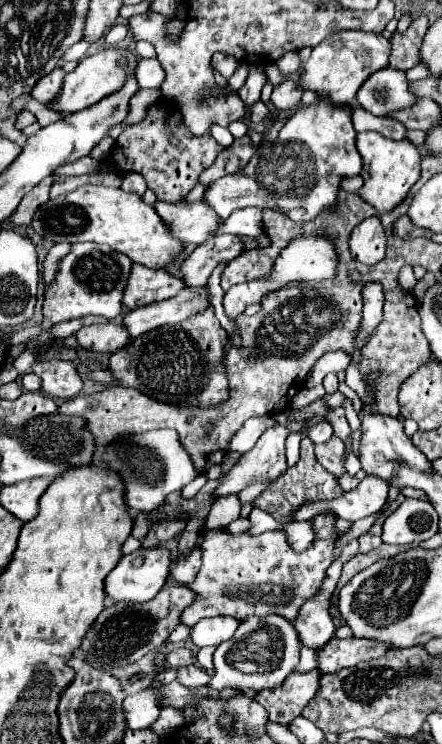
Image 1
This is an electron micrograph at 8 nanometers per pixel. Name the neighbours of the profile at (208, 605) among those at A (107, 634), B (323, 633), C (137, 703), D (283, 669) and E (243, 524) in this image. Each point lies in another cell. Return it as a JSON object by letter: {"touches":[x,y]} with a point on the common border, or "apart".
{"A":{"touches":[189,604]},"B":{"touches":[315,594]},"C":"apart","D":{"touches":[267,616]},"E":{"touches":[235,535]}}

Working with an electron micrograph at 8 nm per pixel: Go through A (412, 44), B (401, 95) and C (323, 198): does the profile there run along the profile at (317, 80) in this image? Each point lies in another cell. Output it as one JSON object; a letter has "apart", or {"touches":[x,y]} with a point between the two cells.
{"A":{"touches":[390,52]},"B":{"touches":[366,79]},"C":{"touches":[336,102]}}

